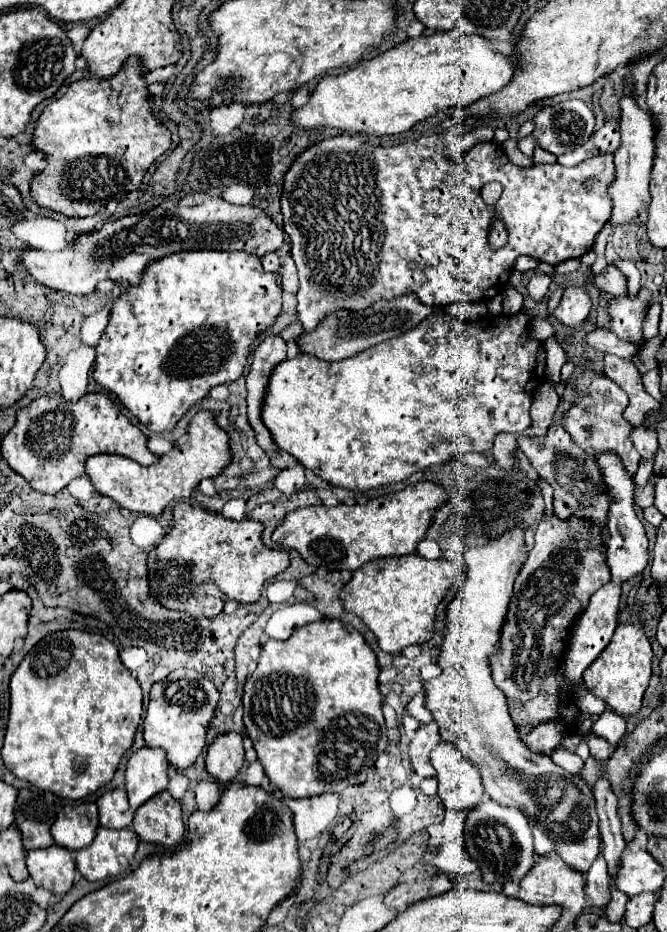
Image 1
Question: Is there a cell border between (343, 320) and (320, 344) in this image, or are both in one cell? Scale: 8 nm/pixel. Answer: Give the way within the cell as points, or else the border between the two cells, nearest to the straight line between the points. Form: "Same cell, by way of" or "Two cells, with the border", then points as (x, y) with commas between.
Same cell, by way of (336, 336)

